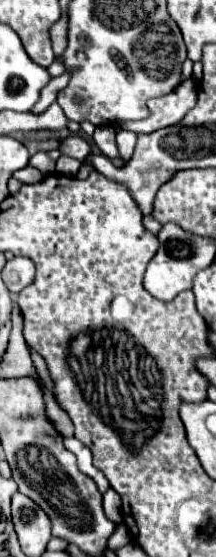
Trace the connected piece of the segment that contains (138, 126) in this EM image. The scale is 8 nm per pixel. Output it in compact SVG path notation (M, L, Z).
M189 77L181 85L177 85L171 93L151 99L149 101L151 115L147 119L123 123L121 127L135 133L151 133L163 127L177 125L187 115L187 111L191 111L197 105L197 89L199 89L197 79Z

